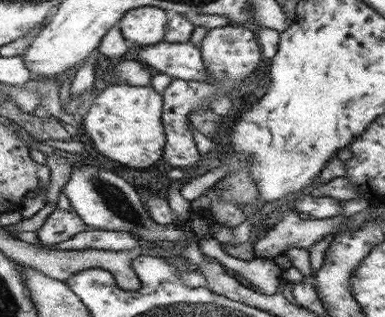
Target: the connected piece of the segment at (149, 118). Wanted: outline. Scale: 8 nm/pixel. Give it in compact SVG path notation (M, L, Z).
M110 85L92 101L88 113L82 115L85 135L90 138L99 156L103 155L114 163L117 162L118 165L146 170L162 157L162 149L167 143L167 134L162 125L162 105L163 96L158 91L154 91L151 86Z

